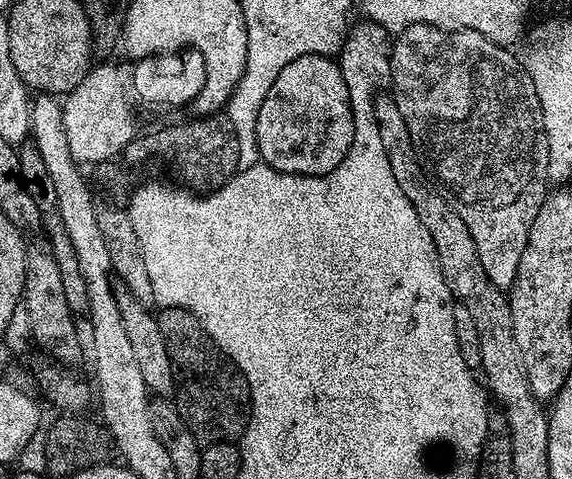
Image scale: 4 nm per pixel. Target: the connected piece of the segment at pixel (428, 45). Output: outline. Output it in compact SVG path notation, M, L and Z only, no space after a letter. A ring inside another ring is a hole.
M413 24L393 37L388 77L389 83L394 83L394 89L392 89L394 101L396 106L400 106L400 114L404 114L408 134L412 134L412 146L416 146L422 165L450 197L456 214L464 218L464 226L468 226L468 234L472 234L472 242L476 242L476 254L480 258L480 266L484 266L484 274L488 274L490 281L503 290L509 290L513 286L516 274L520 270L520 254L524 254L524 246L530 237L532 222L540 210L542 201L548 195L546 184L548 185L550 180L550 151L542 121L540 98L536 94L536 86L532 78L526 72L525 63L519 57L517 60L510 51L509 47L497 44L476 30L465 28L449 32L431 24Z

